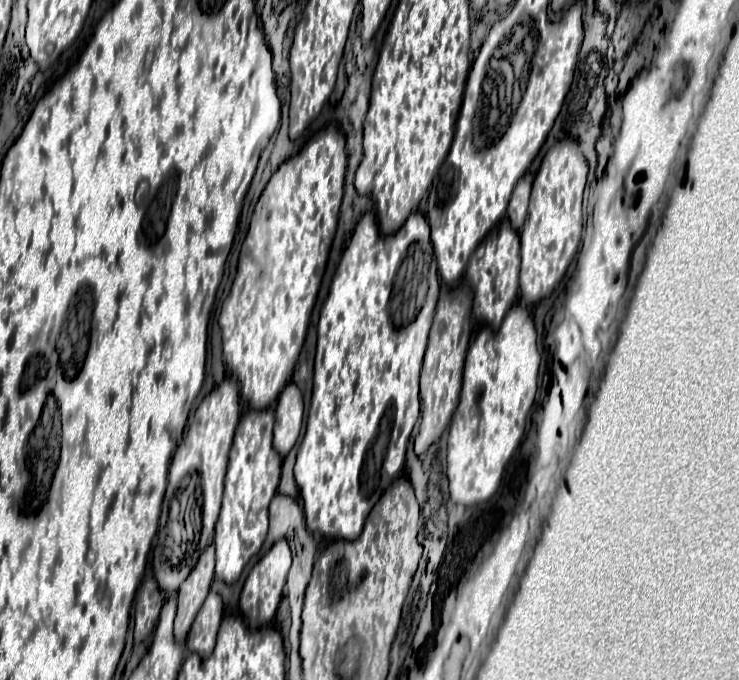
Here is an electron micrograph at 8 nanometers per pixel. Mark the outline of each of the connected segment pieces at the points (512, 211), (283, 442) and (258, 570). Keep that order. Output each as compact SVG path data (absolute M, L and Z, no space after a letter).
M520 178L514 192L512 192L512 198L510 198L510 204L508 204L508 218L510 218L510 224L514 230L518 230L526 218L526 208L528 208L528 198L530 198L530 186L532 186L532 180L530 178Z
M288 382L276 402L276 424L274 424L274 448L284 458L296 444L302 428L304 404L302 394L294 382Z
M278 540L260 560L258 564L250 570L244 588L240 592L240 610L248 622L250 628L260 628L260 624L266 624L274 618L274 612L278 608L278 602L282 598L282 588L286 582L286 574L292 562L292 554L290 548L286 544L286 540Z

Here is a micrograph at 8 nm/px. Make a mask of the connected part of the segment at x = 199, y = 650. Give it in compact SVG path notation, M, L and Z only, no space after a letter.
M210 592L190 628L186 648L190 652L200 654L202 658L208 658L210 652L214 650L220 620L222 620L222 598L216 592Z

